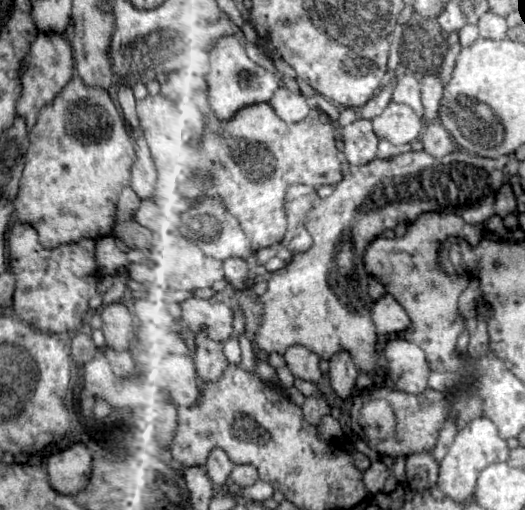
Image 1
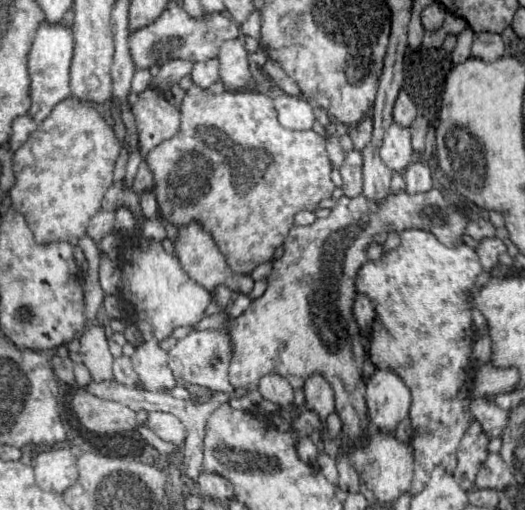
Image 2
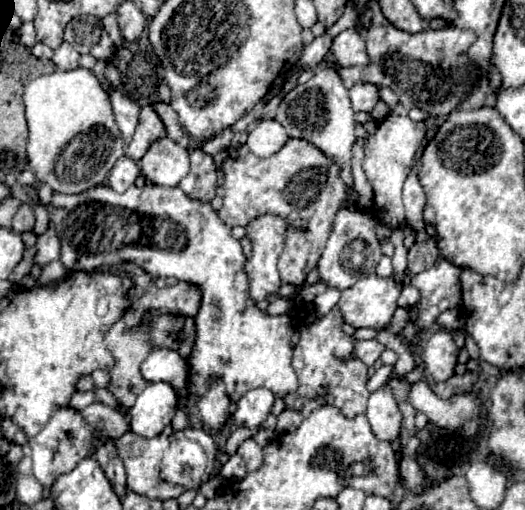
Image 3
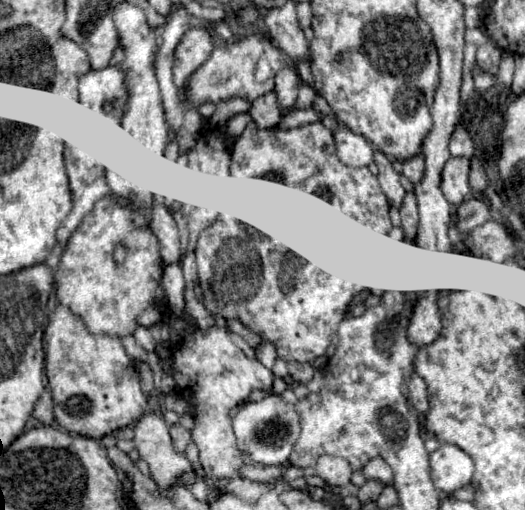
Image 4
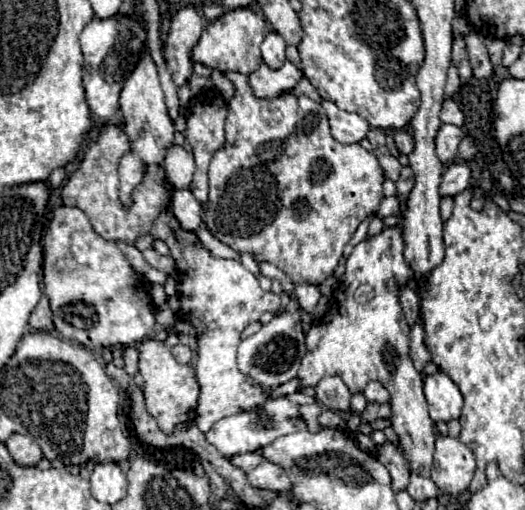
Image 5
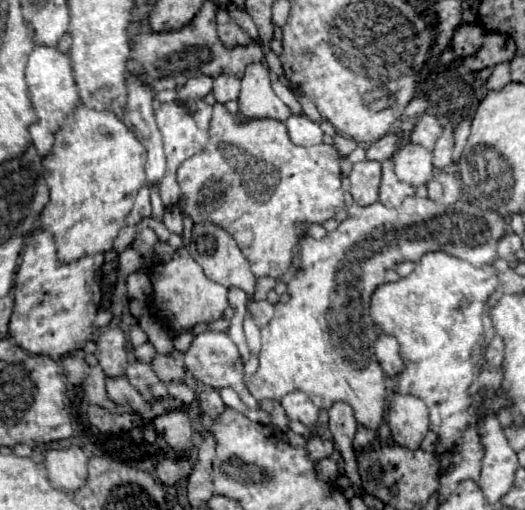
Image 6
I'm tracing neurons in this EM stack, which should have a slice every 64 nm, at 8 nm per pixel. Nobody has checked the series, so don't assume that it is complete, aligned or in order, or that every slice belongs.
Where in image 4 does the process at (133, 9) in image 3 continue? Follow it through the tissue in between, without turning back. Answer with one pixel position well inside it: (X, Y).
(489, 56)

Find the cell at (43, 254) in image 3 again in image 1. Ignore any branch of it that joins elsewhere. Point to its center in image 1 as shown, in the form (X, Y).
(506, 204)

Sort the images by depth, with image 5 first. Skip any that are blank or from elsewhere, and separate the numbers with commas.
5, 4, 2, 6, 1, 3

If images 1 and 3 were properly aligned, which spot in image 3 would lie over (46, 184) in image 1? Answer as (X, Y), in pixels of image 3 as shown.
(505, 211)

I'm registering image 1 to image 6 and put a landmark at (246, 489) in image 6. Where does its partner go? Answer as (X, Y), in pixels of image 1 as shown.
(260, 453)

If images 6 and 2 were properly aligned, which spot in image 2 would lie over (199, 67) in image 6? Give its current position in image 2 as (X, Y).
(170, 54)

